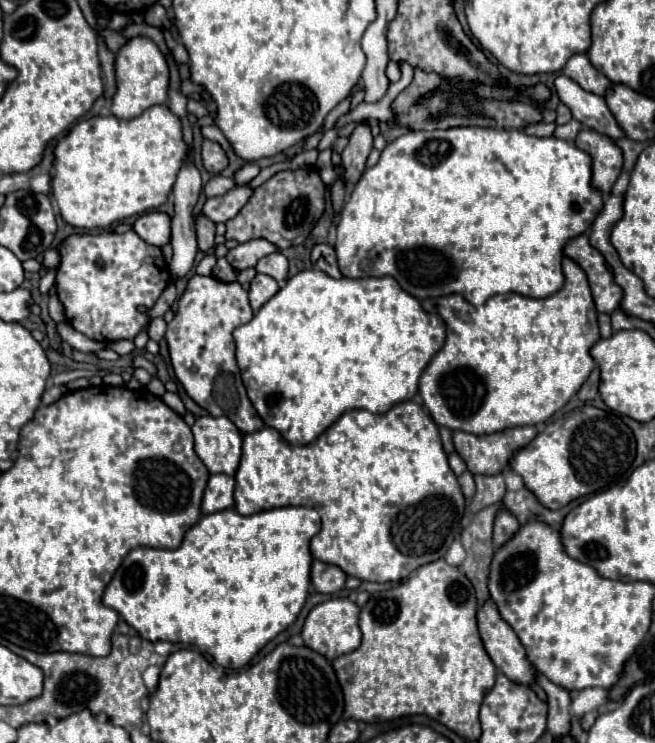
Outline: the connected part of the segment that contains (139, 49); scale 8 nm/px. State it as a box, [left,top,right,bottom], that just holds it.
[112,37,170,119]

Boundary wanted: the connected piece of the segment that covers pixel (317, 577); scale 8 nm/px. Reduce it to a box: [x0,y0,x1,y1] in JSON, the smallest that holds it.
[312,561,346,593]

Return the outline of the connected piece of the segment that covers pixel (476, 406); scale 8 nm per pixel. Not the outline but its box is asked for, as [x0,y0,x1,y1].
[420,257,600,435]

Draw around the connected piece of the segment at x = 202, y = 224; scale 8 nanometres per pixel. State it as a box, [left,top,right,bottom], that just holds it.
[194,213,216,253]

